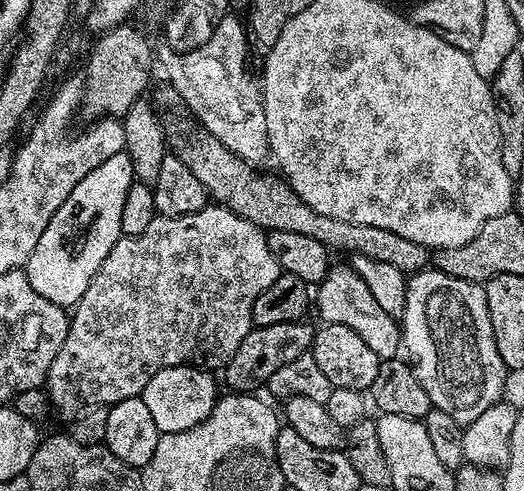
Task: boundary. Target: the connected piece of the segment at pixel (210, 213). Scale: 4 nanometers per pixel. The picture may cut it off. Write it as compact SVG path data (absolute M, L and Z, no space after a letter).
M209 206L185 216L158 214L154 218L154 222L150 222L150 226L146 226L146 230L142 234L121 235L114 250L110 250L110 254L106 254L106 262L102 262L102 266L98 266L98 274L94 274L94 278L90 278L90 286L86 286L86 294L82 294L80 301L71 309L68 333L48 371L46 391L50 397L51 407L58 415L64 416L63 418L71 418L83 407L89 408L95 404L111 406L126 398L141 395L146 382L150 382L150 378L154 378L154 374L158 374L158 370L166 370L170 366L191 364L203 366L208 370L223 369L230 362L230 358L234 358L234 350L238 350L238 346L242 346L242 338L246 338L246 334L251 332L254 327L252 311L258 294L262 294L262 290L266 290L266 286L271 286L279 278L280 273L280 261L270 250L267 235L246 218L234 214L223 206Z

